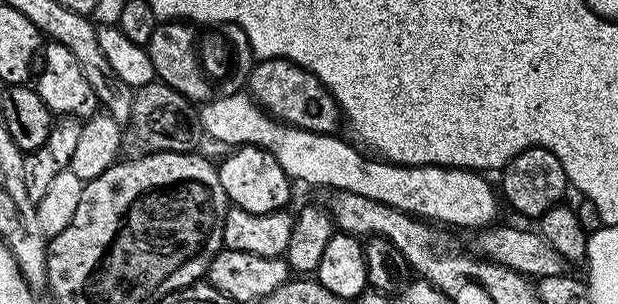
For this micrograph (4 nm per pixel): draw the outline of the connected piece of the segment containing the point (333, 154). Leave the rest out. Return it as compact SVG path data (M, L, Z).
M243 90L228 96L216 95L198 109L198 114L199 125L210 139L212 136L219 144L231 144L227 146L264 148L273 154L273 158L277 158L277 162L283 167L285 174L298 183L300 180L303 184L313 184L327 188L326 190L361 194L361 198L373 198L373 202L381 202L385 206L396 208L398 212L408 212L411 216L422 218L427 222L436 220L439 224L456 224L459 228L471 228L470 230L478 230L496 223L495 215L499 212L499 204L501 208L500 197L497 195L496 189L494 192L490 182L483 177L486 175L480 174L478 171L466 168L445 168L437 164L392 164L382 158L372 158L360 151L354 143L351 145L346 144L343 140L338 140L340 138L338 135L310 132L275 121L259 108L250 95Z

